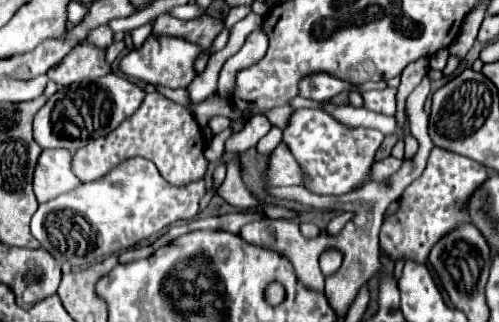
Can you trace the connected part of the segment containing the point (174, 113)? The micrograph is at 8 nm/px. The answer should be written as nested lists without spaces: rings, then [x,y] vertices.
[[[154,91],[148,93],[138,111],[124,119],[120,127],[116,127],[110,135],[94,139],[86,147],[78,149],[72,157],[72,171],[80,181],[92,181],[104,177],[118,163],[140,155],[150,159],[164,175],[164,179],[170,179],[170,183],[192,183],[196,179],[202,179],[208,167],[208,161],[204,157],[204,145],[206,139],[194,115],[184,105],[178,105]]]

